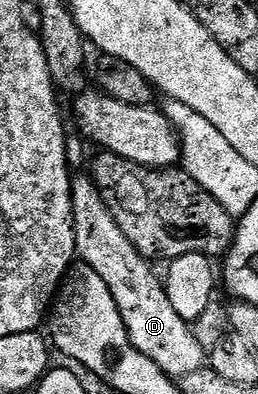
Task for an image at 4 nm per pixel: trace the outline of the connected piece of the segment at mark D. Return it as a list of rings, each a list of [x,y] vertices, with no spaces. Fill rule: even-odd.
[[[83,173],[83,175],[76,174],[74,176],[71,185],[71,216],[75,226],[75,250],[78,258],[89,264],[101,276],[101,281],[105,281],[105,285],[109,285],[109,293],[113,293],[113,301],[117,301],[121,321],[125,321],[129,341],[133,341],[136,349],[145,353],[145,357],[149,357],[166,375],[172,377],[182,377],[204,367],[205,347],[199,344],[198,337],[191,332],[192,324],[177,317],[173,305],[169,305],[164,280],[160,276],[158,279],[151,272],[152,264],[140,255],[138,249],[129,241],[129,237],[125,237],[125,233],[121,233],[117,221],[109,213],[98,189],[91,182],[90,174]]]

